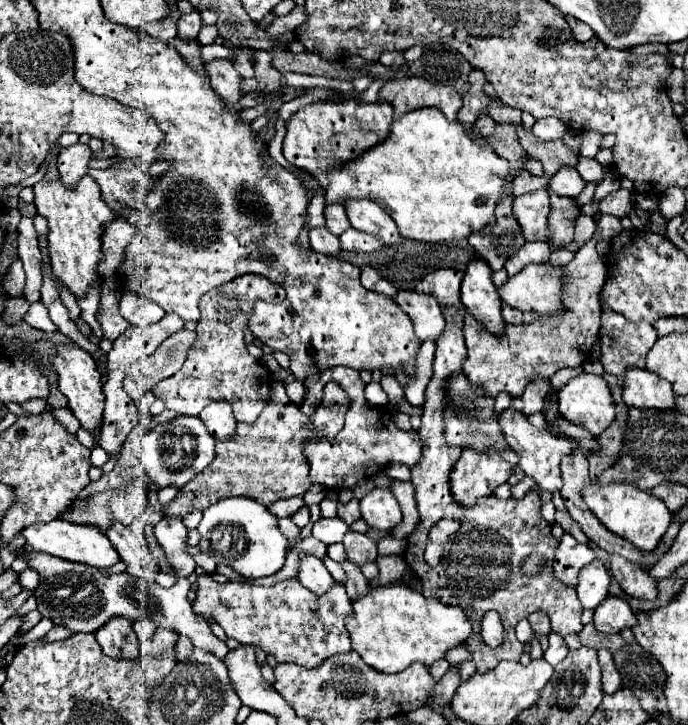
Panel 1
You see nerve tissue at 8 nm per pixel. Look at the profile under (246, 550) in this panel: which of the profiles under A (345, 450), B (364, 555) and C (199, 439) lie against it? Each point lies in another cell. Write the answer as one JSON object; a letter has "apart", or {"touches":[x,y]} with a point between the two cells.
{"A":"apart","B":"apart","C":"apart"}

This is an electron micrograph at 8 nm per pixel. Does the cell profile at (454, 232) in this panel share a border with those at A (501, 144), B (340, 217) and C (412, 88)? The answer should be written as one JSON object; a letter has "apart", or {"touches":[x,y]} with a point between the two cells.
{"A":{"touches":[501,157]},"B":{"touches":[334,203]},"C":{"touches":[428,106]}}

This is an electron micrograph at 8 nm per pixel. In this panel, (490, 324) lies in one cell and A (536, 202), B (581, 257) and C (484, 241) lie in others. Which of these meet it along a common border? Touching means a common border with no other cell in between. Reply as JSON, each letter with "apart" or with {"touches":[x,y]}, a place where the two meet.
{"A":"apart","B":{"touches":[486,328]},"C":{"touches":[487,264]}}

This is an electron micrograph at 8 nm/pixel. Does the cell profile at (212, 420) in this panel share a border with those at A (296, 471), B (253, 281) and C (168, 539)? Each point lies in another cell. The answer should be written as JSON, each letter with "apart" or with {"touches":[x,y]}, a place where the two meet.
{"A":{"touches":[229,438]},"B":{"touches":[232,412]},"C":"apart"}

